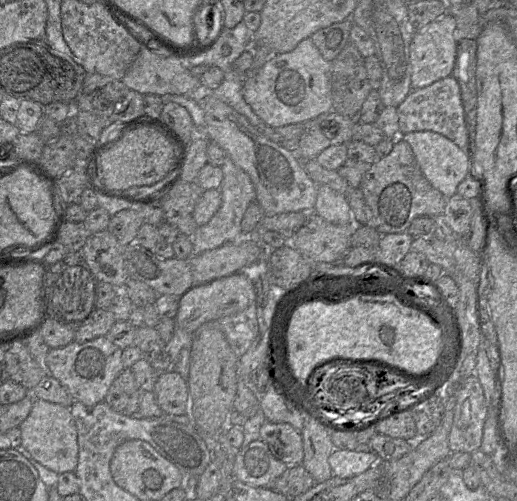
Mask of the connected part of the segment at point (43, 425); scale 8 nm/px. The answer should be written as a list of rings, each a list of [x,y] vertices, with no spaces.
[[[35,399],[26,419],[19,425],[21,446],[46,468],[56,472],[74,472],[78,464],[77,428],[70,407]]]

